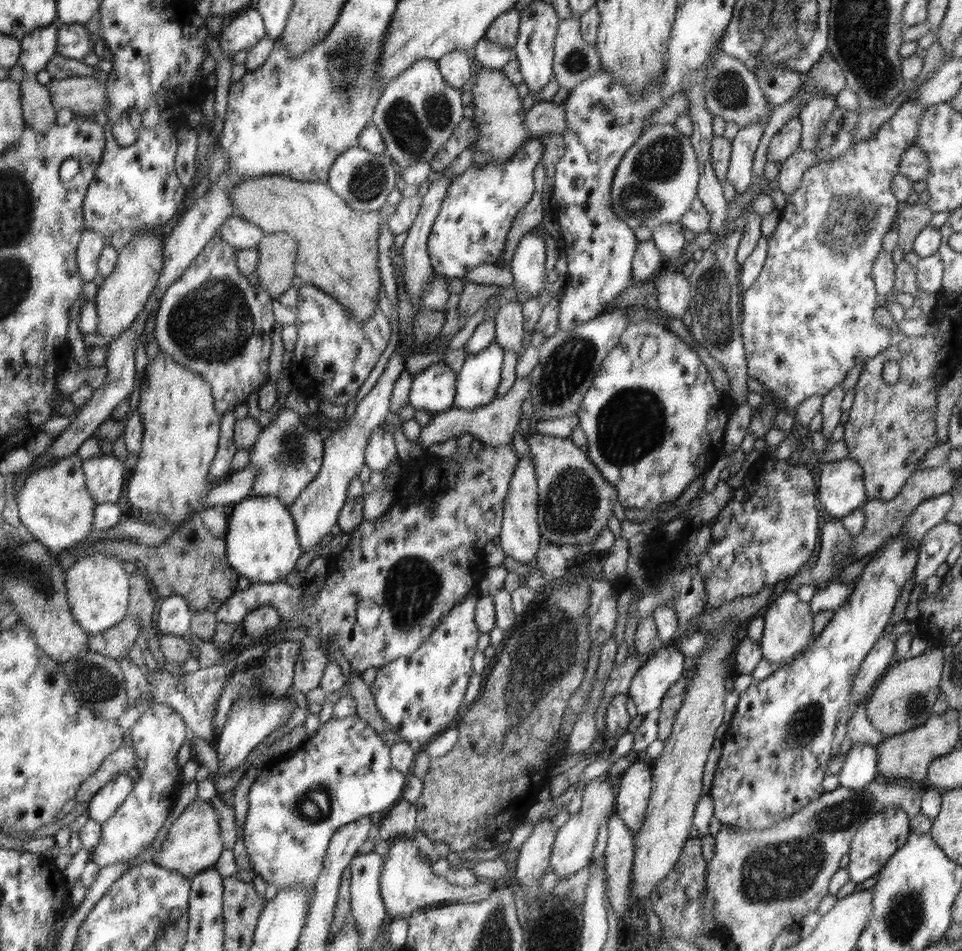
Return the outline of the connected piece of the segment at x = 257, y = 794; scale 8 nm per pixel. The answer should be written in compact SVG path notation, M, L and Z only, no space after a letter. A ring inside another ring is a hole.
M354 713L354 715L344 719L331 718L318 730L318 734L314 734L312 738L308 738L303 743L303 746L296 749L294 753L268 762L260 774L256 776L248 792L249 808L244 822L243 840L248 856L250 856L251 869L254 869L268 884L273 884L278 890L287 890L287 888L293 888L293 886L309 886L308 892L311 894L311 898L313 898L315 883L320 872L323 870L327 849L330 848L331 838L334 834L338 832L342 826L360 820L360 818L364 818L364 816L369 817L371 814L374 814L374 812L385 813L386 808L394 806L398 800L400 800L402 790L404 790L406 786L406 775L392 766L390 747L391 746L388 746L387 743L384 742L384 738L376 733L376 730L374 730L372 726L368 726L368 722Z

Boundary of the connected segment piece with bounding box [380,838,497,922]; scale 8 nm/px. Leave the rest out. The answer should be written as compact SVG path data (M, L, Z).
M398 838L390 843L388 853L380 856L384 859L384 869L381 873L381 894L390 919L405 918L407 922L412 914L418 910L440 903L478 903L491 898L497 888L493 888L494 882L477 880L471 886L459 886L446 882L446 878L436 876L430 868L430 864L422 858L418 858L418 848L414 846L412 838Z

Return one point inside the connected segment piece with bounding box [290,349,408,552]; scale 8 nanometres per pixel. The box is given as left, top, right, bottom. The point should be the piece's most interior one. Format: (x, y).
(316, 510)

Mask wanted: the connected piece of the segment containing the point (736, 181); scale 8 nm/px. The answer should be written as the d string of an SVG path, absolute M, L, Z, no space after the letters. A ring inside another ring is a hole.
M752 124L742 127L737 136L732 139L731 168L728 173L728 183L736 193L743 194L748 190L752 180L752 161L754 152L760 142L766 124Z

